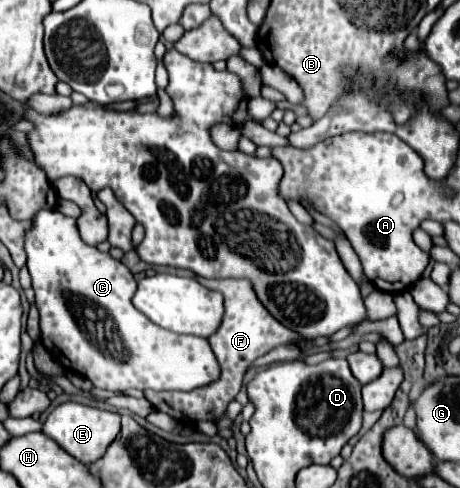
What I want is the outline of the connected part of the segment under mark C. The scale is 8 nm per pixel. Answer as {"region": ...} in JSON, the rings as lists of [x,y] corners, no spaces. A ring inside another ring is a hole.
{"region":[[[39,211],[25,231],[25,253],[27,269],[33,279],[35,303],[41,315],[41,343],[61,367],[79,373],[95,387],[113,393],[123,389],[191,391],[217,379],[219,367],[207,339],[169,333],[135,309],[131,297],[137,283],[131,271],[109,253],[83,243],[73,217],[67,217],[61,211]]]}

